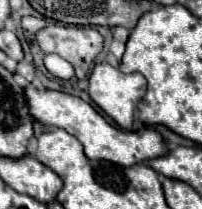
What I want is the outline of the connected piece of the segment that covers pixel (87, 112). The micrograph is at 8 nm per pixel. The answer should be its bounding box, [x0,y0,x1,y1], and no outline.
[25,85,167,167]

